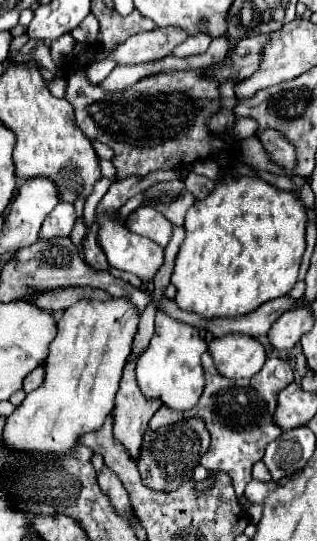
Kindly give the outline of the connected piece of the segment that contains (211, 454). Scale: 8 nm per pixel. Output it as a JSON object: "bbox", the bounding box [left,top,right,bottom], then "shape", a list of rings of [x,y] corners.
{"bbox":[149,352,293,496],"shape":[[[209,352],[201,356],[203,372],[205,372],[205,390],[197,402],[187,412],[177,412],[171,410],[169,406],[161,406],[151,422],[149,428],[159,428],[163,424],[177,422],[181,418],[191,418],[199,416],[205,420],[207,430],[211,434],[211,446],[201,458],[201,466],[205,466],[209,472],[223,470],[233,478],[233,486],[237,496],[243,496],[245,486],[251,482],[251,468],[255,462],[263,458],[265,446],[281,436],[281,428],[273,424],[271,412],[275,412],[275,396],[279,390],[283,390],[287,384],[293,382],[293,370],[287,360],[281,358],[267,358],[263,368],[251,376],[251,378],[241,378],[241,380],[229,380],[219,376],[219,372],[213,366],[213,360]]]}

